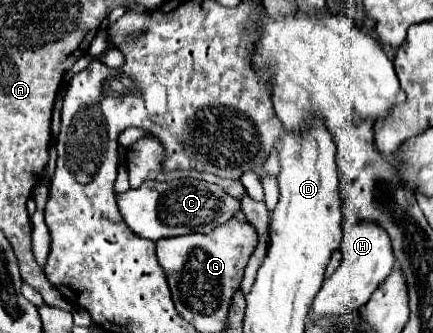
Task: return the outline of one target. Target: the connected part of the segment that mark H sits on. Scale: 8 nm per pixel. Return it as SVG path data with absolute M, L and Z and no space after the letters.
M342 222L342 242L340 242L342 260L336 272L324 280L320 292L312 302L312 316L328 316L328 314L346 314L348 308L364 306L372 292L388 278L394 270L394 250L390 248L390 236L378 228L378 224L348 224Z

